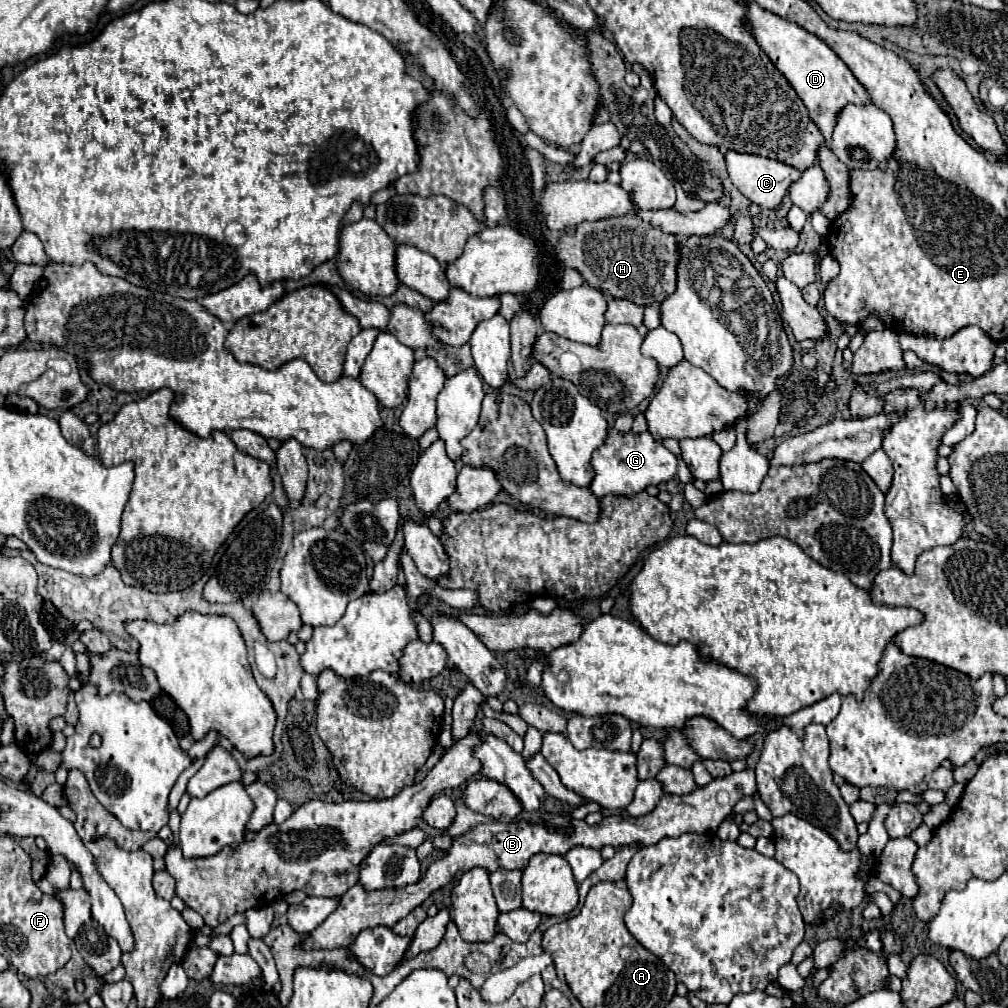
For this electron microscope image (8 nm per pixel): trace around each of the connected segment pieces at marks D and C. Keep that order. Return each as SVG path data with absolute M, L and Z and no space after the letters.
M747 3L747 21L751 23L751 33L759 41L761 49L769 55L775 67L787 77L791 87L797 91L811 119L821 129L825 137L825 145L829 145L833 129L837 125L837 117L843 111L843 107L849 103L855 103L855 105L871 103L867 89L855 79L849 67L821 39L801 29L799 25L785 21L779 15L765 11L755 3Z
M725 153L725 161L727 161L727 171L729 177L733 181L733 185L755 205L759 205L761 209L769 209L775 211L781 207L783 197L789 193L791 183L799 181L801 173L797 169L793 169L791 165L783 165L779 161L771 161L765 157L755 157L755 155L741 155L741 153Z

